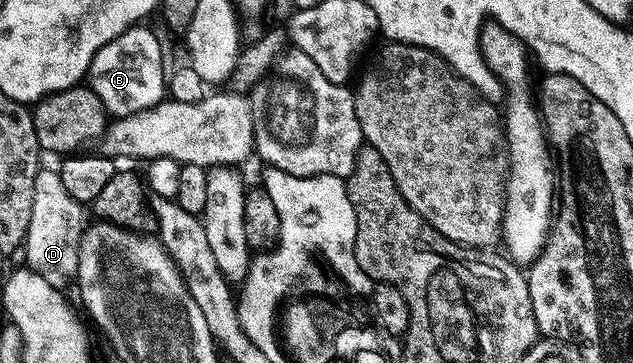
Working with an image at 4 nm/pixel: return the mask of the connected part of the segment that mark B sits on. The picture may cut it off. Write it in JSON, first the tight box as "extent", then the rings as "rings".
{"extent":[86,25,166,116],"rings":[[[137,25],[126,29],[114,41],[102,45],[90,61],[86,76],[87,86],[102,101],[109,116],[133,115],[142,109],[165,102],[166,74],[162,67],[162,49],[159,47],[159,34],[152,32],[148,25]]]}

